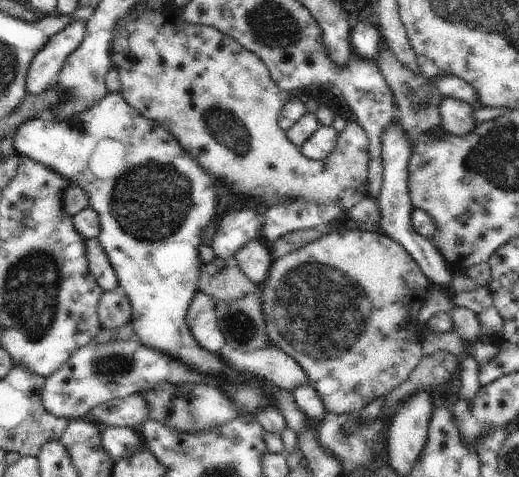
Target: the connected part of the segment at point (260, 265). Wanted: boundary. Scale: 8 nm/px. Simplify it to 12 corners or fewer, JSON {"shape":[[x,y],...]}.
{"shape":[[261,238],[247,241],[233,255],[257,286],[269,277],[273,261]]}

